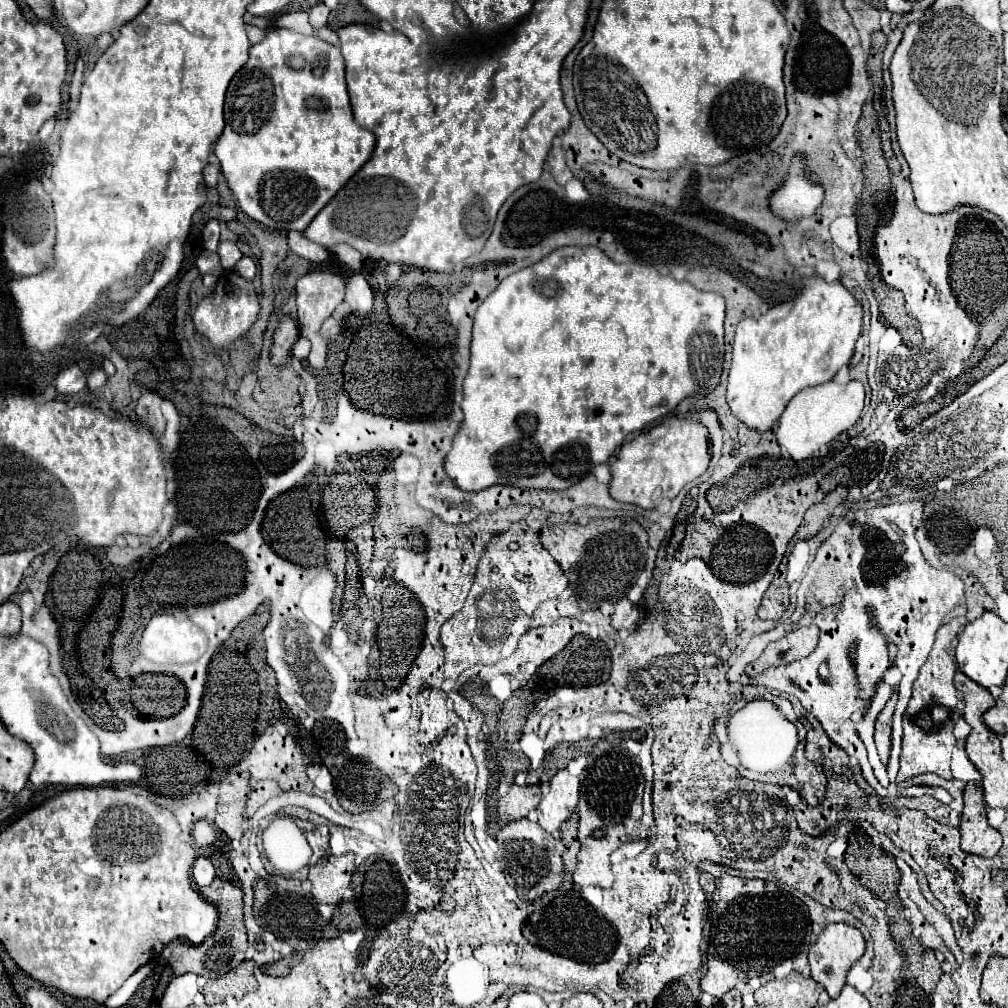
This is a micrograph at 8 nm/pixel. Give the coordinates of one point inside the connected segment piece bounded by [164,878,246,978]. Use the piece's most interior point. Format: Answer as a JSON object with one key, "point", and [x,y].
{"point":[224,950]}

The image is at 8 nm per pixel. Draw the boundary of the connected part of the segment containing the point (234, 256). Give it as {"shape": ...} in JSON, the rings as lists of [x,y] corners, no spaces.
{"shape":[[[220,242],[220,262],[226,270],[232,270],[234,264],[240,260],[240,250],[234,242]]]}

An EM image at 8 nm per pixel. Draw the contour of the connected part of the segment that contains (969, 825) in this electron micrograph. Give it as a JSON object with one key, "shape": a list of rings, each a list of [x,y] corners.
{"shape":[[[980,782],[966,784],[964,790],[964,810],[960,822],[962,850],[968,854],[978,854],[992,858],[1002,846],[1002,836],[986,820],[986,800]]]}

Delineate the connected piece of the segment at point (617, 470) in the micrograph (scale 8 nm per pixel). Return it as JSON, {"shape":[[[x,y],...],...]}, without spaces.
{"shape":[[[668,416],[648,434],[638,434],[633,440],[622,444],[616,460],[610,464],[610,496],[618,502],[652,510],[662,498],[676,498],[688,482],[702,476],[708,468],[708,462],[710,444],[706,426]]]}

